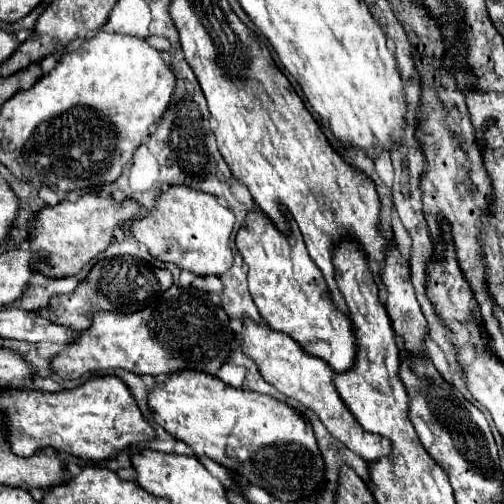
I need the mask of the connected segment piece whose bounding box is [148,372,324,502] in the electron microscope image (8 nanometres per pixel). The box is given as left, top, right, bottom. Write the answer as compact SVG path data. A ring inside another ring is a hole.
M176 372L176 376L160 378L158 386L148 392L148 408L154 420L168 434L186 442L196 456L204 454L236 470L276 500L294 502L324 484L324 462L312 424L300 412L272 396L232 388L212 374Z

